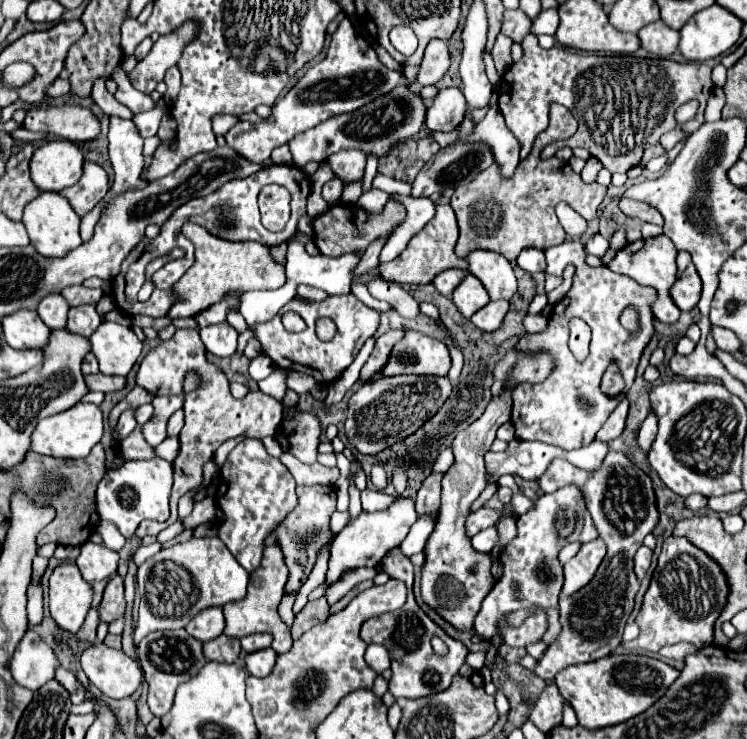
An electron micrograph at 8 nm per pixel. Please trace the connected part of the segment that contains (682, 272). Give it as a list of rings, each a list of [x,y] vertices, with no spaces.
[[[687,252],[677,254],[677,280],[671,286],[669,294],[677,304],[677,308],[683,312],[693,310],[697,306],[697,300],[701,296],[701,280]]]

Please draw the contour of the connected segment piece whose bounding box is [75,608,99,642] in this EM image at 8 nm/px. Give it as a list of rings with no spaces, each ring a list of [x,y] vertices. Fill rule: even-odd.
[[[95,608],[89,610],[87,618],[85,618],[85,624],[81,626],[81,630],[75,634],[79,640],[85,640],[85,642],[95,642],[95,632],[97,632],[97,626],[99,626],[99,614]]]

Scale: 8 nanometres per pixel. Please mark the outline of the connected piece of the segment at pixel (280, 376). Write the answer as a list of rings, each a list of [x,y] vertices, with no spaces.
[[[275,368],[273,374],[267,376],[265,380],[261,380],[257,386],[259,386],[261,392],[271,394],[273,398],[281,400],[283,394],[285,394],[285,390],[287,390],[287,386],[285,386],[285,378],[287,378],[287,370],[283,370],[283,368]]]

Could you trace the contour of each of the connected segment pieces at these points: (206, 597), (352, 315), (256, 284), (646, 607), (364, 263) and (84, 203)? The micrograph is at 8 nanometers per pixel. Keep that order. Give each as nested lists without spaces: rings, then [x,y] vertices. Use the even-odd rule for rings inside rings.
[[[191,538],[163,548],[145,560],[137,570],[137,592],[141,596],[139,618],[135,626],[135,644],[155,630],[185,628],[187,622],[209,606],[223,606],[241,600],[247,592],[249,574],[239,566],[233,554],[219,538]]]
[[[347,294],[347,296],[329,296],[327,300],[313,302],[313,304],[301,302],[301,300],[291,300],[277,312],[277,316],[273,320],[255,324],[255,326],[251,326],[251,330],[255,332],[255,338],[261,342],[263,354],[267,354],[277,366],[311,368],[313,370],[311,376],[319,384],[331,384],[355,360],[355,356],[361,350],[361,346],[365,344],[365,340],[375,334],[377,326],[379,326],[379,312],[375,312],[375,310],[367,308],[365,304],[361,304],[353,294]],[[285,312],[297,312],[299,316],[303,316],[303,320],[307,324],[307,330],[297,332],[297,334],[287,332],[285,326],[281,324],[281,316]],[[319,318],[329,318],[337,326],[337,334],[329,342],[319,340],[317,334],[315,334],[315,322]]]
[[[185,224],[185,236],[195,244],[195,264],[183,274],[183,278],[175,284],[175,292],[183,298],[169,310],[171,318],[191,318],[199,312],[213,306],[225,292],[231,290],[275,290],[285,284],[285,266],[277,264],[269,248],[257,242],[235,244],[229,240],[217,240],[217,236],[209,236],[205,228],[197,224]]]
[[[665,538],[649,590],[645,592],[643,606],[635,620],[641,634],[637,640],[623,642],[623,646],[627,650],[641,648],[649,652],[659,652],[663,646],[677,642],[691,642],[699,648],[709,646],[713,642],[713,624],[725,606],[727,592],[729,588],[721,568],[717,568],[705,552],[685,538]]]
[[[383,236],[383,238],[377,238],[377,240],[373,240],[369,246],[367,246],[367,250],[365,250],[365,254],[363,254],[363,258],[361,258],[361,264],[359,264],[359,268],[355,268],[355,278],[359,278],[361,274],[365,274],[365,272],[371,272],[373,268],[377,268],[377,264],[379,264],[379,254],[381,254],[381,248],[385,246],[385,242],[389,240],[389,236]]]
[[[87,162],[83,166],[83,176],[77,184],[61,190],[59,194],[69,200],[71,208],[83,218],[89,210],[95,208],[95,204],[107,194],[107,172],[93,162]]]

